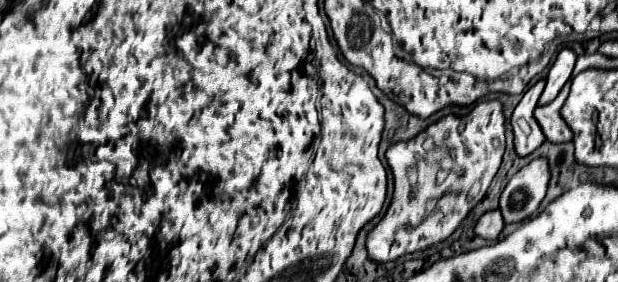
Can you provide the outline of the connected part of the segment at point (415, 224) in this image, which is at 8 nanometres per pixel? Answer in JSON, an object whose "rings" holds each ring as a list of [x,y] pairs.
{"rings":[[[499,100],[481,102],[465,116],[447,114],[435,124],[427,126],[423,132],[419,132],[415,138],[391,144],[387,150],[387,162],[393,170],[395,192],[387,212],[383,214],[379,224],[371,228],[367,234],[365,246],[369,258],[375,262],[389,262],[397,260],[403,254],[425,250],[449,238],[465,220],[465,216],[473,210],[473,206],[485,196],[493,176],[501,166],[503,154],[505,154],[505,114],[503,104]]]}

